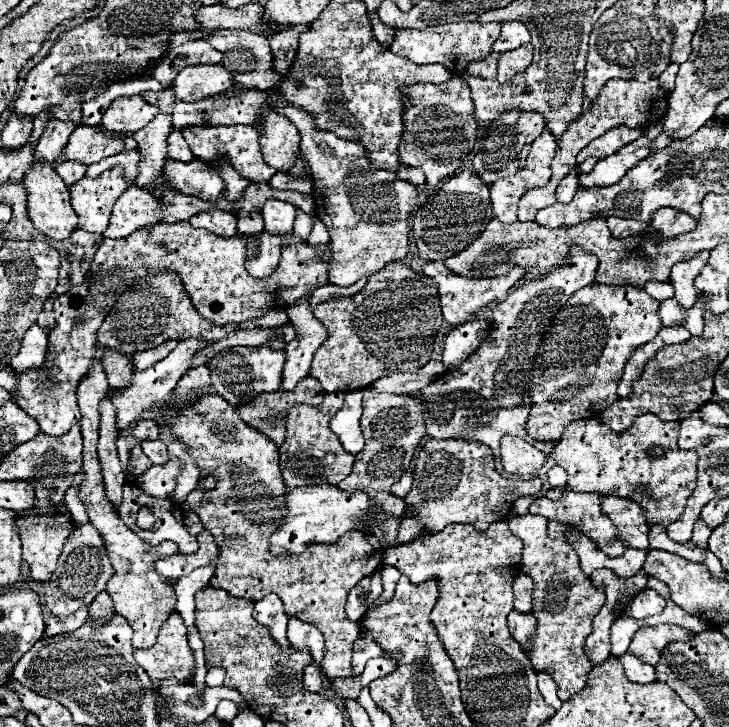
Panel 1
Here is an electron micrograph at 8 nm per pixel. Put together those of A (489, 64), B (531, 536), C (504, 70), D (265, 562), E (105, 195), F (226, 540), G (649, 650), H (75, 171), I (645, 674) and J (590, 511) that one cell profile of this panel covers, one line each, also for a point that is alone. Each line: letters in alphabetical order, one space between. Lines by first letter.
A
B
C
D F
E
G
H
I
J

